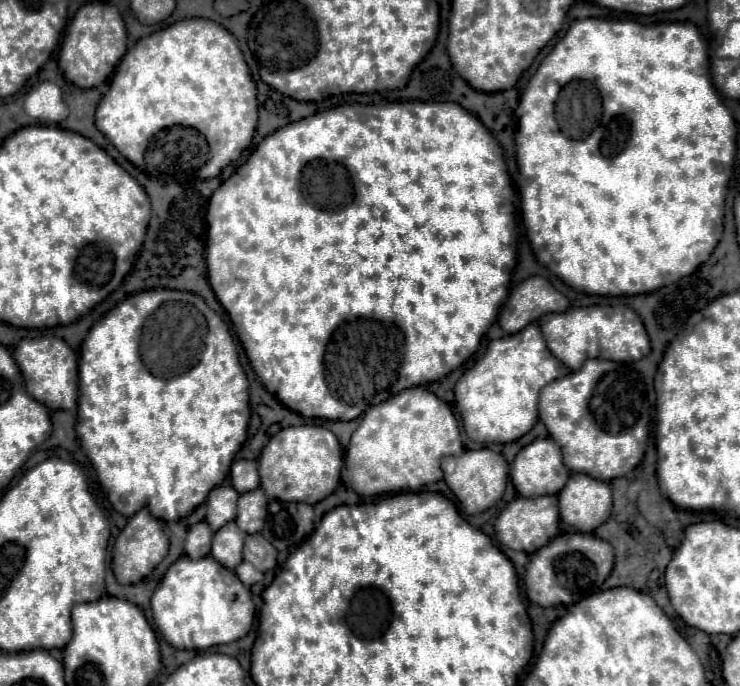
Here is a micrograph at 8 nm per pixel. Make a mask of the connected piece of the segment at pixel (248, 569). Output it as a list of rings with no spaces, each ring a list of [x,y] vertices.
[[[241,562],[239,568],[235,568],[235,574],[237,574],[239,580],[243,580],[243,584],[247,584],[247,586],[253,586],[253,584],[257,584],[257,582],[263,582],[263,574],[261,574],[257,568],[253,568],[251,564],[247,564],[247,562]]]

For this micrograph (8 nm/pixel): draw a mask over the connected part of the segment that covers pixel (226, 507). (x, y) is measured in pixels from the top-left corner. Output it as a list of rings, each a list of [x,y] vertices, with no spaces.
[[[217,486],[211,490],[207,498],[207,524],[213,532],[217,532],[223,524],[235,520],[237,516],[237,500],[239,492],[231,486]]]

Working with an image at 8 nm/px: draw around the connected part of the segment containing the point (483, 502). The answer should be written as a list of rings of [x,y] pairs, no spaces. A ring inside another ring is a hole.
[[[489,448],[479,450],[465,450],[461,456],[445,456],[441,460],[441,470],[445,474],[445,482],[459,500],[465,514],[479,514],[493,504],[497,504],[505,492],[507,486],[507,474],[509,464],[505,458]]]

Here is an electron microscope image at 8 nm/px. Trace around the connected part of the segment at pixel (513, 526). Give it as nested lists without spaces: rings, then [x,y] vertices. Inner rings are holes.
[[[537,496],[537,498],[515,498],[513,502],[507,504],[507,508],[499,514],[495,522],[497,538],[501,544],[513,548],[513,550],[523,550],[527,554],[537,552],[543,548],[551,538],[557,536],[559,532],[559,506],[557,506],[557,496]]]

